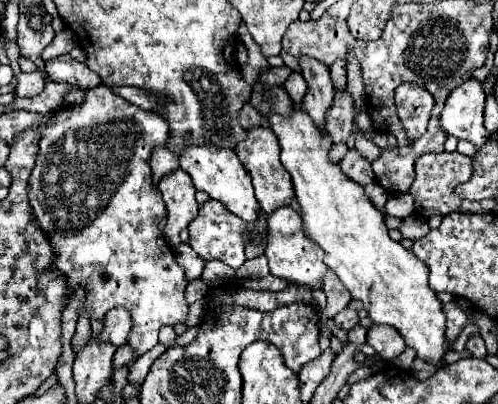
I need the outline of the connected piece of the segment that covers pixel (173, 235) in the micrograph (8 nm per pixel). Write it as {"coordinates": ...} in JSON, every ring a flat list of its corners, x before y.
{"coordinates":[[178,168,160,180,158,190,164,196,166,210,168,210,164,236,170,246,178,246,180,232,188,228,188,224,198,216,198,202,194,198,196,188,192,184,192,178]]}

